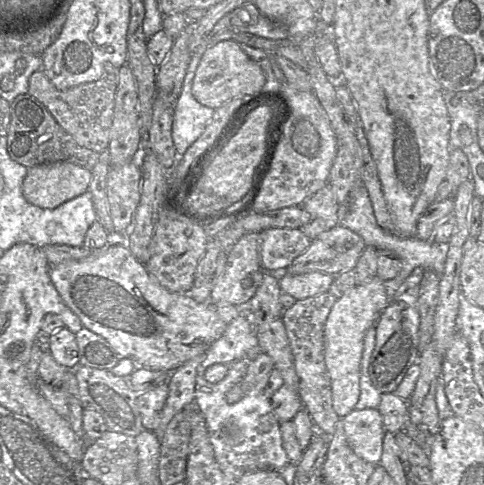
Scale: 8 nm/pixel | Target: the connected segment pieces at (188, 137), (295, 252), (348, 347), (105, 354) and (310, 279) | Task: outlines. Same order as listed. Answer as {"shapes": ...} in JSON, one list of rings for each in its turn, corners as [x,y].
{"shapes":[[[[226,14],[218,20],[210,34],[198,45],[188,64],[181,92],[174,105],[171,128],[172,140],[179,155],[183,155],[203,133],[215,110],[199,103],[192,94],[192,80],[200,58],[208,48],[208,39],[211,35],[232,28],[229,14]]],[[[269,228],[261,231],[260,237],[260,262],[264,271],[286,269],[311,242],[295,228]]],[[[375,276],[368,283],[355,285],[338,297],[325,321],[324,362],[330,378],[332,407],[341,419],[355,408],[359,397],[360,362],[365,333],[375,325],[390,302],[383,281]]],[[[82,327],[75,334],[81,366],[99,370],[110,370],[120,360],[108,342],[101,336]]],[[[315,271],[301,275],[286,273],[278,279],[278,283],[281,292],[291,295],[297,301],[327,292],[334,280],[333,275]]]]}

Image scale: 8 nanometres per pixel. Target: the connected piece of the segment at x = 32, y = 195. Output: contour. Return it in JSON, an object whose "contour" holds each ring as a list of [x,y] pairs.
{"contour":[[[66,161],[27,169],[22,183],[24,198],[42,209],[53,209],[88,190],[91,171]]]}

